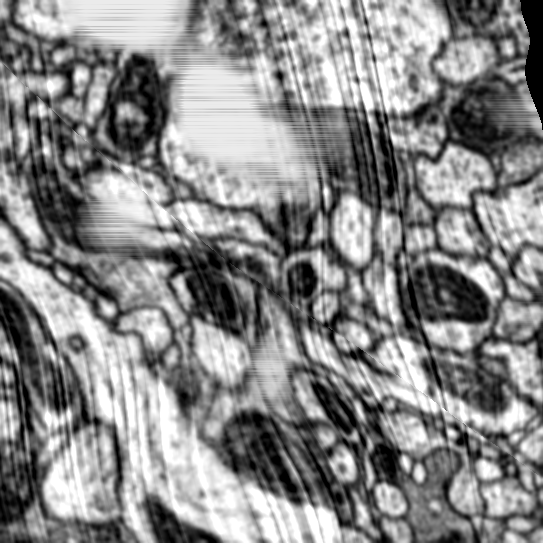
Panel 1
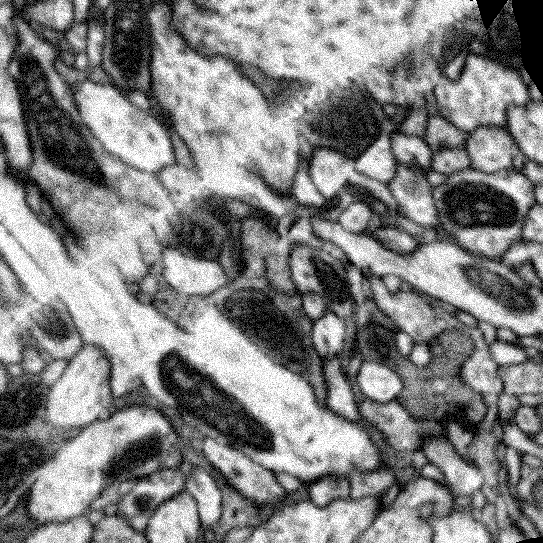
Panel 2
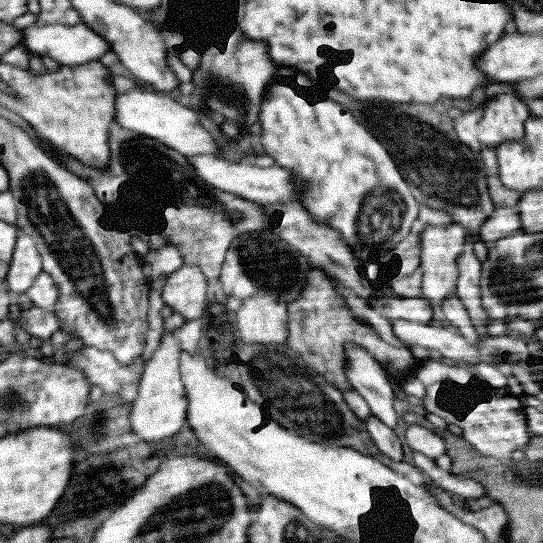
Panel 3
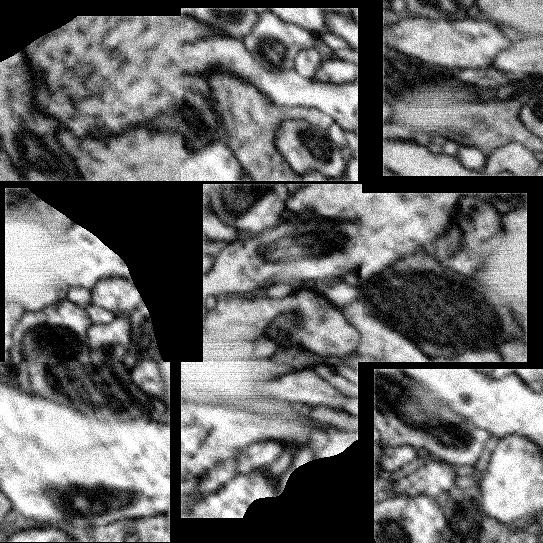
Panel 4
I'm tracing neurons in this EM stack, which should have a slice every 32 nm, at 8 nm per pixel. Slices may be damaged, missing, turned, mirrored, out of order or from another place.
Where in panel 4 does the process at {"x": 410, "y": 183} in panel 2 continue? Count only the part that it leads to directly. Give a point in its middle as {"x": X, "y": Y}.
{"x": 347, "y": 28}

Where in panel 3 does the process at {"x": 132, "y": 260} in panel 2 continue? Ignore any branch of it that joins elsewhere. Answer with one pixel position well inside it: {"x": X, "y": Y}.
{"x": 186, "y": 289}

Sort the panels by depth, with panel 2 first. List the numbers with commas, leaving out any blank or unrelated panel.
2, 1, 4, 3

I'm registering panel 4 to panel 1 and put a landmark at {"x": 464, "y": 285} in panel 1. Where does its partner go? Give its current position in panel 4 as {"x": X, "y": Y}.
{"x": 56, "y": 329}

